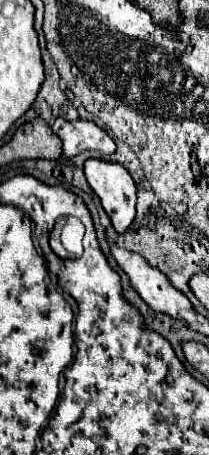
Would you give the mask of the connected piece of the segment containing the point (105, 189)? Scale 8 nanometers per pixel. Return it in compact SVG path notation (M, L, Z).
M90 158L84 164L84 176L100 198L114 230L122 234L136 216L136 184L130 172L120 164Z

